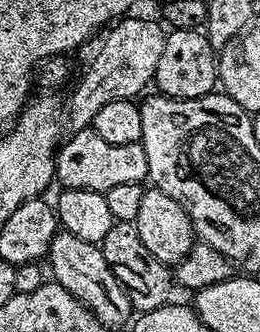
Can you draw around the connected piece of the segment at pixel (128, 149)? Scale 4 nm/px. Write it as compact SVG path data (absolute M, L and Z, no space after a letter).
M92 127L76 130L72 136L57 150L55 181L58 186L105 194L111 187L120 187L123 183L142 183L148 178L147 151L143 151L140 141L106 143Z

